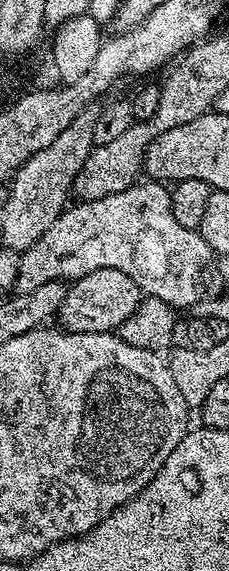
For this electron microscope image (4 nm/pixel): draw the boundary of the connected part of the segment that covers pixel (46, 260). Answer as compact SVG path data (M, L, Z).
M139 182L120 194L109 195L100 200L88 200L67 207L65 212L44 230L44 234L28 251L21 253L18 292L36 290L36 286L44 286L49 280L73 282L79 276L92 270L120 270L136 282L148 296L160 298L160 302L168 302L175 310L193 309L203 299L206 288L206 267L211 267L212 253L208 242L195 229L180 226L176 222L176 214L172 214L172 198L170 188L162 182Z

